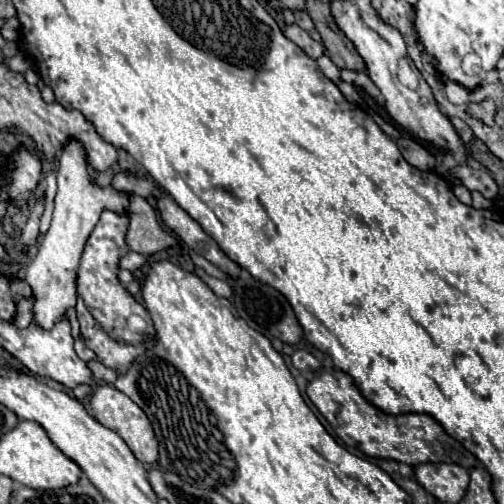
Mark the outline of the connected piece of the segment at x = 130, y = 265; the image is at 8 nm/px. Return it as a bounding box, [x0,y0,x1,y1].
[121,252,149,272]

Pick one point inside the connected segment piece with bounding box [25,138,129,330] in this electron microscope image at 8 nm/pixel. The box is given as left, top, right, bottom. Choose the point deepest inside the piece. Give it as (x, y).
(79, 201)

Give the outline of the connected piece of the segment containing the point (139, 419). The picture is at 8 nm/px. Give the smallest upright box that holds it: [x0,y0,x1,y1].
[91,384,157,464]

